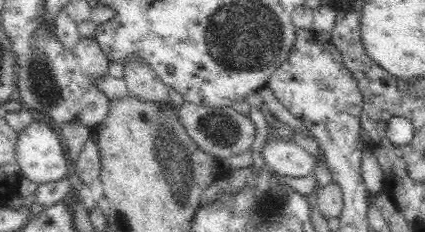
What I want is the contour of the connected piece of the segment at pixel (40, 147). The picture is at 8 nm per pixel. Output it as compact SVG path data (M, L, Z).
M36 117L34 122L25 126L17 135L16 143L16 160L21 168L21 176L35 182L44 184L56 182L69 176L68 160L66 153L63 151L60 137L54 127L48 120L43 117Z

